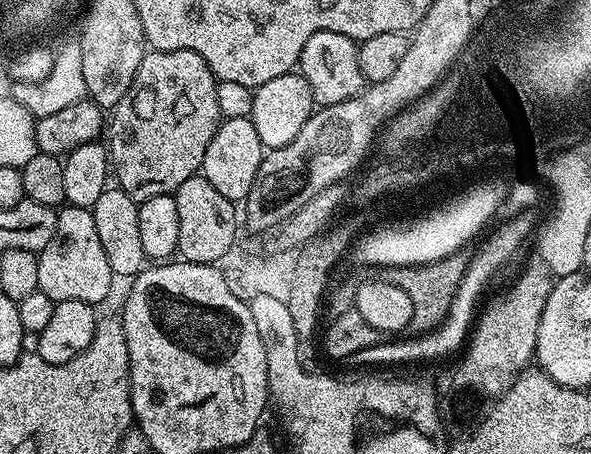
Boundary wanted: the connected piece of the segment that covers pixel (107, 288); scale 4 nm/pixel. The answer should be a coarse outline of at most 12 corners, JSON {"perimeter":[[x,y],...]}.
{"perimeter":[[90,209],[58,210],[38,292],[98,306],[113,274]]}

